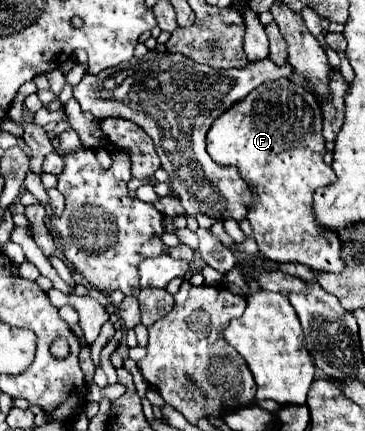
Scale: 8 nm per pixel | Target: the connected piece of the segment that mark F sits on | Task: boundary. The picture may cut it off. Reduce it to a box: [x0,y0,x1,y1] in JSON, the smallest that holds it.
[207,80,343,272]

